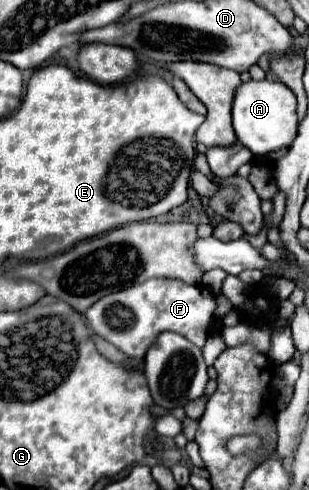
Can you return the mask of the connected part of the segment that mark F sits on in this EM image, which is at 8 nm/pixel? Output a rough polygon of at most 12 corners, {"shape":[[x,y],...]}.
{"shape":[[151,278],[97,300],[93,332],[143,358],[171,330],[203,348],[209,288]]}

